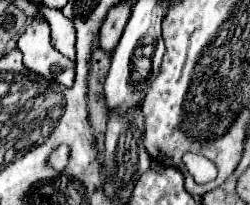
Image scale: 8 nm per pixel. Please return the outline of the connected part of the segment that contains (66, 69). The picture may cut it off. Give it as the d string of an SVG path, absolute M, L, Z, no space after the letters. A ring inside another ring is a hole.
M32 21L28 29L18 39L18 49L24 55L24 65L46 77L72 87L74 83L74 63L58 53L50 43L50 27L46 21Z

